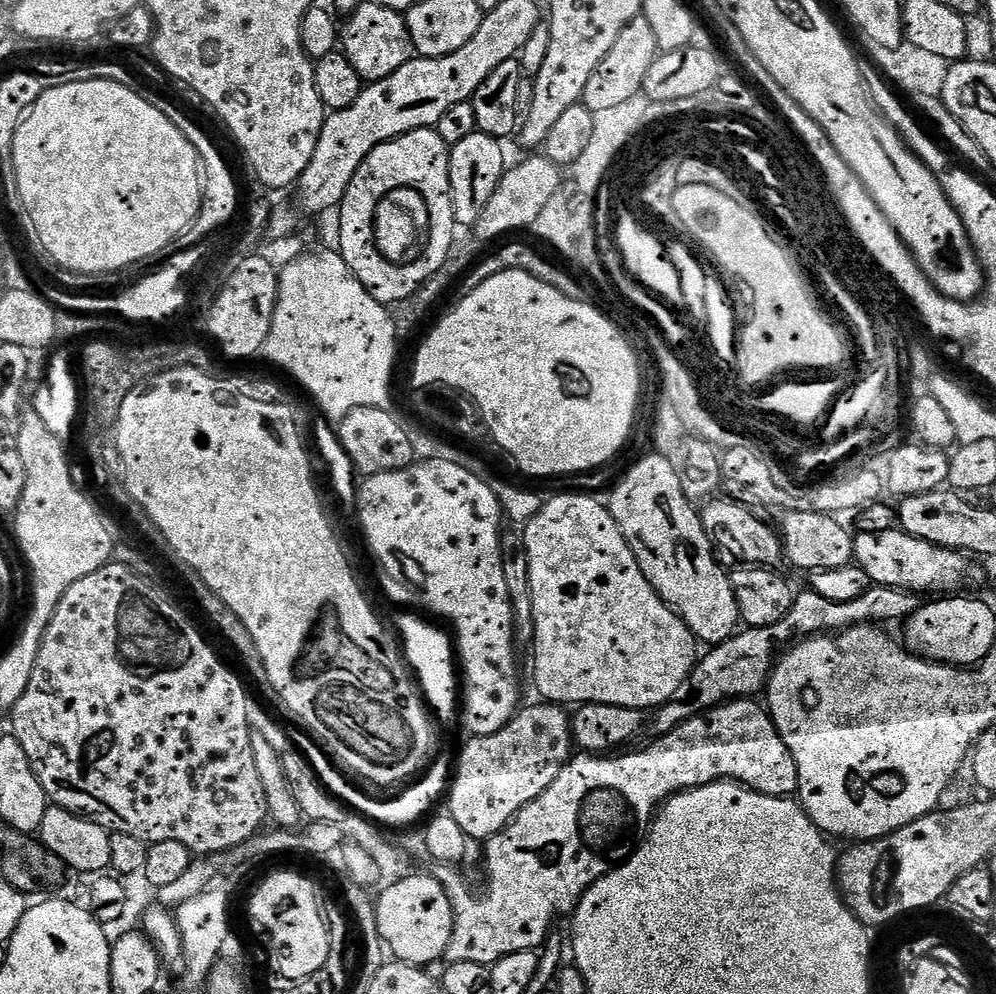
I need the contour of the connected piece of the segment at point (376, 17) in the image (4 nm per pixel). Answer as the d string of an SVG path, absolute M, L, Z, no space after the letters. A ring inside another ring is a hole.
M362 2L354 11L347 13L339 33L339 47L344 56L350 58L350 66L358 70L360 79L365 82L390 78L394 70L402 70L406 62L414 58L410 30L404 16L379 2Z

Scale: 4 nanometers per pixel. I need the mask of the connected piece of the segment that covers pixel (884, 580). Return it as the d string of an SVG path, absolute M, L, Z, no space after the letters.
M888 528L885 532L864 532L854 539L854 560L870 577L873 584L885 584L888 588L901 588L908 592L926 594L928 590L940 590L942 594L956 594L968 590L980 580L980 568L971 555L955 552L914 538L909 532Z

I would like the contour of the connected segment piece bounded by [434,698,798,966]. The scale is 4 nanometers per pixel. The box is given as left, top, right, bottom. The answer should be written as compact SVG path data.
M752 698L746 700L729 700L727 704L721 704L711 708L703 716L695 716L686 722L682 722L670 734L655 737L651 742L648 742L652 744L646 745L641 752L628 752L629 750L624 750L619 754L573 755L568 764L562 766L558 778L554 778L554 782L550 782L550 786L546 786L546 790L542 790L542 794L538 794L538 798L534 798L534 802L522 806L522 810L518 810L518 814L513 820L498 834L494 834L489 838L483 845L484 868L488 871L488 888L482 889L481 892L475 892L464 881L464 876L460 873L461 869L459 867L437 867L438 870L435 869L434 872L436 881L446 890L446 898L450 898L450 906L452 907L452 933L450 934L450 942L448 943L448 951L446 953L447 963L478 962L479 964L491 966L499 962L502 958L506 958L506 954L518 954L519 952L530 952L539 949L544 941L547 940L548 933L553 931L555 924L552 923L555 922L556 916L565 915L564 917L567 917L569 914L575 912L576 908L580 905L581 898L586 894L586 890L590 886L594 886L594 882L598 882L607 872L612 871L614 865L619 866L632 857L632 853L638 847L638 841L641 839L642 834L647 833L660 805L668 801L671 796L676 796L680 792L685 792L691 788L713 784L719 780L734 780L767 796L795 797L798 792L798 766L794 762L794 758L790 754L786 742L782 742L782 738L774 726L774 722L768 714L767 707L763 703L756 703L760 702Z

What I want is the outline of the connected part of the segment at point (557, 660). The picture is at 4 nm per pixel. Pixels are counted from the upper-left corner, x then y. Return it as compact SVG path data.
M576 490L561 491L561 496L552 496L541 503L538 514L530 518L523 525L522 535L526 546L526 558L530 558L530 594L534 598L534 630L536 635L531 645L532 651L532 680L541 692L543 699L549 704L561 706L579 706L581 704L609 704L610 706L626 706L641 710L655 710L661 704L667 704L679 693L682 682L686 682L688 675L698 659L698 641L692 631L685 626L682 618L672 607L664 602L661 596L646 582L618 522L608 512L603 503L595 500L595 495L581 494Z

